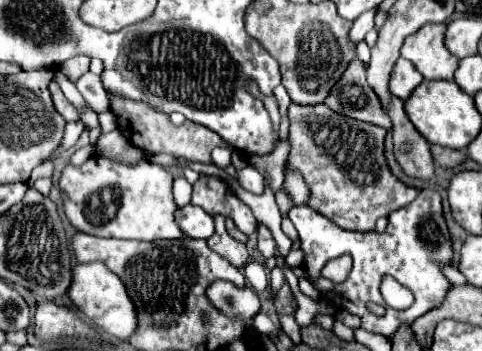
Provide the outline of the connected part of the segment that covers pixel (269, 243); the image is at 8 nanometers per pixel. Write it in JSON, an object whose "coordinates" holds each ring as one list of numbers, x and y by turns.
{"coordinates":[[263,225,258,227,257,249,264,257,273,257,276,252,276,243,269,229]]}

